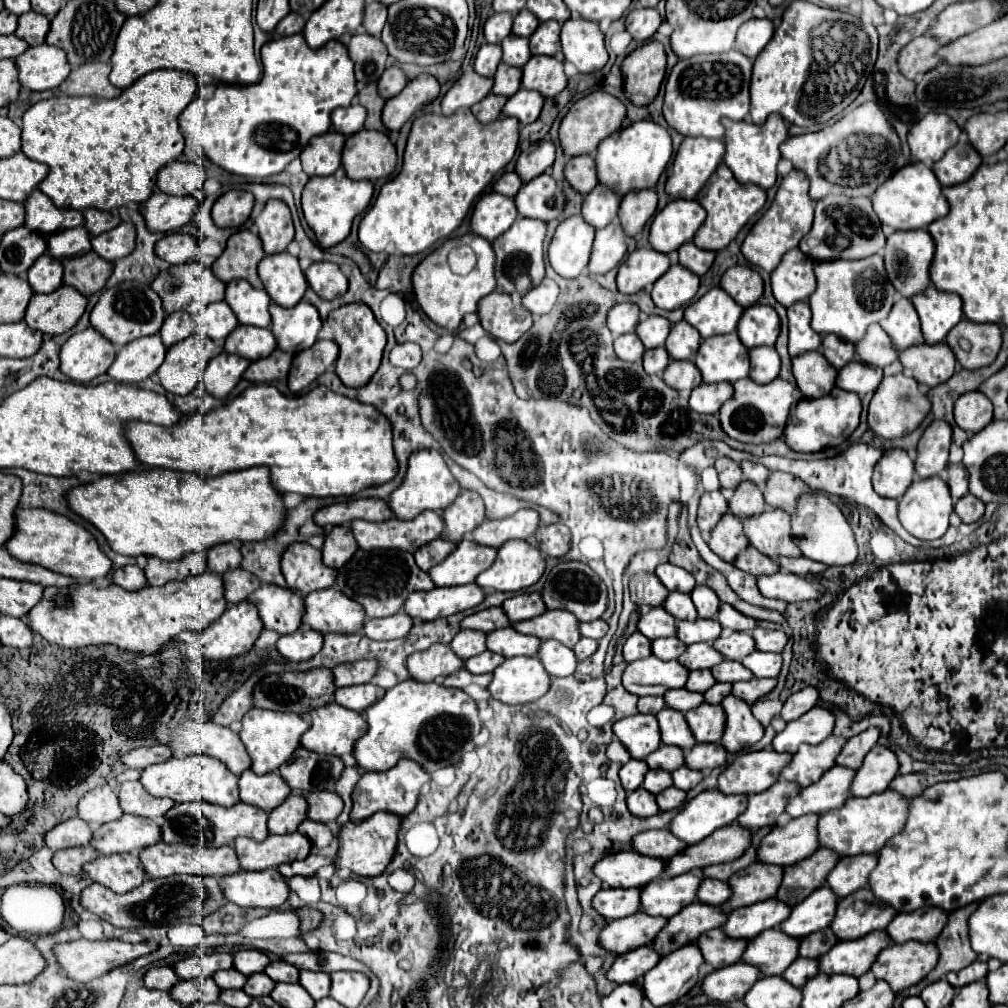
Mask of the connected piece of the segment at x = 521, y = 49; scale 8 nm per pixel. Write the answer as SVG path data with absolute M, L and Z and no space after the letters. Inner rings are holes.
M508 35L508 39L504 39L504 43L500 43L502 47L502 61L522 69L524 63L532 57L530 49L528 49L528 39L526 37L518 37L518 35Z

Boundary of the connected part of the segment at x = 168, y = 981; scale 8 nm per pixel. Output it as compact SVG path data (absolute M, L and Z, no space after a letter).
M152 967L144 973L142 981L148 989L170 989L178 983L178 977L172 967Z

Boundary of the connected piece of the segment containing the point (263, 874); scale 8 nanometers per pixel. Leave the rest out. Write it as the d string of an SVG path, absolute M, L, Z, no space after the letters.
M276 869L238 871L218 879L226 901L240 907L270 907L276 909L288 899L284 877Z

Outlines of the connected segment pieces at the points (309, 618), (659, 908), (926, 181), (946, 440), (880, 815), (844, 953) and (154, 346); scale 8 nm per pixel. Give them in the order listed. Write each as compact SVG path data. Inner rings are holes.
M334 587L312 591L310 595L306 595L304 609L306 611L302 615L302 623L320 633L354 633L366 619L360 603L348 599Z
M684 873L676 879L654 879L640 889L640 911L670 919L682 907L696 901L698 885L700 879L694 873Z
M920 161L902 167L890 179L886 179L872 195L872 205L882 225L890 225L892 229L926 229L932 221L942 219L950 211L934 171L924 167Z
M932 421L918 443L916 473L922 479L938 475L948 467L950 443L952 443L952 427L944 421Z
M882 791L870 797L850 797L840 809L828 811L818 819L818 845L832 849L836 855L858 855L876 853L892 835L904 827L908 813L908 799L896 791Z
M872 931L856 941L838 941L828 953L818 959L818 971L832 975L832 973L846 973L852 977L860 977L870 971L876 955L890 945L886 931Z
M160 335L140 337L128 345L124 345L108 375L120 383L140 383L162 365L166 355L166 347L160 341Z

